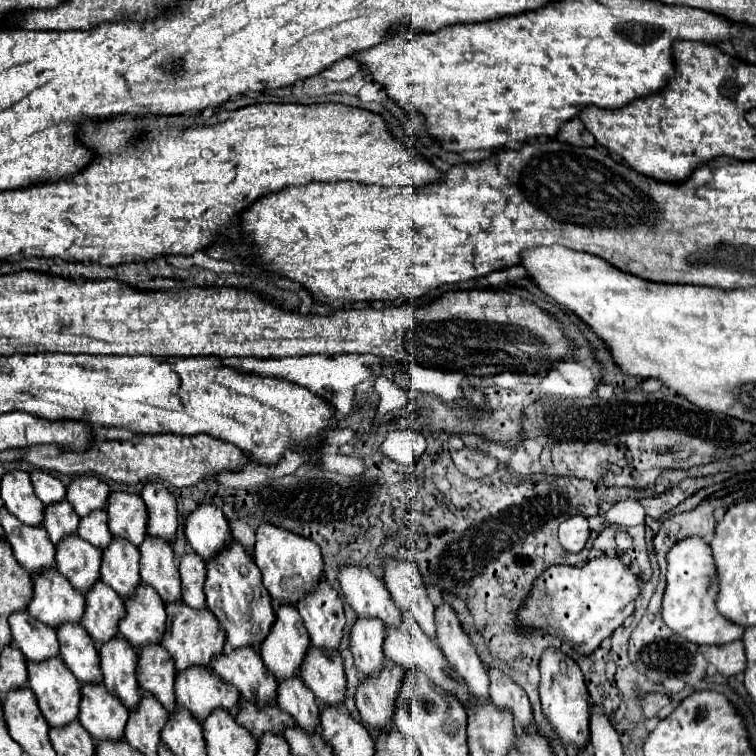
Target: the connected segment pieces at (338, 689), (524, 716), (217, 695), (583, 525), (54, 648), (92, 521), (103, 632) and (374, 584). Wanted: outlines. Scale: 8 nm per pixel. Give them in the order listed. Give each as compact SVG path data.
M310 646L300 676L302 682L314 692L318 702L322 702L324 706L344 706L346 672L338 654L326 654Z
M488 670L488 676L490 676L492 704L500 710L512 712L518 732L528 734L532 726L532 708L526 692L500 670Z
M190 668L186 672L178 672L176 676L176 702L198 722L204 722L204 718L218 708L236 716L240 696L234 686L224 684L214 672Z
M572 516L558 528L558 540L566 552L580 552L588 540L590 528L584 516Z
M16 612L10 616L10 630L14 644L24 652L30 662L44 662L60 652L56 630L34 620L28 612Z
M96 510L90 516L82 518L80 526L78 526L78 536L88 540L92 546L96 546L100 550L108 548L108 544L112 542L112 534L108 528L106 510Z
M94 584L94 588L86 594L86 616L82 618L82 626L88 630L96 646L118 636L122 616L126 616L124 600L106 584Z
M346 566L338 572L338 580L342 592L346 594L346 602L358 616L374 616L388 628L402 624L400 608L392 602L392 596L390 592L386 592L382 580L372 578L370 570Z

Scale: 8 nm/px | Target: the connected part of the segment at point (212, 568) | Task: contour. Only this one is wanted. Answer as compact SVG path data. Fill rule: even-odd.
M234 540L220 556L208 562L208 578L204 584L206 606L218 618L222 630L226 632L226 642L232 650L236 648L260 648L266 636L272 630L276 620L276 612L272 608L270 594L262 586L262 576L252 558L244 552L244 548Z

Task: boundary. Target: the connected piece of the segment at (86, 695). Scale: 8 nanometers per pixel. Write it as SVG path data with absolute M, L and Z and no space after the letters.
M104 684L82 686L80 724L90 732L96 742L122 742L128 712L124 704L112 696Z

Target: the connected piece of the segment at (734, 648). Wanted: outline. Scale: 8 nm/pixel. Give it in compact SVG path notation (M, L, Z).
M742 640L722 644L722 646L708 646L704 656L706 656L708 664L712 664L722 676L728 676L728 678L740 674L746 666Z

